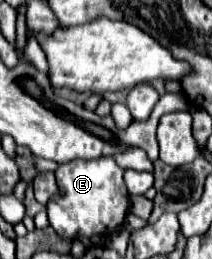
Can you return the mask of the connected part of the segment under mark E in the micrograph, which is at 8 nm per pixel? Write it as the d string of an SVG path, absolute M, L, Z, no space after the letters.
M111 156L99 160L73 160L60 165L55 170L59 192L47 202L49 224L55 232L67 238L91 238L93 234L107 236L117 230L129 212L129 194L123 182L123 172L125 170L119 168Z

